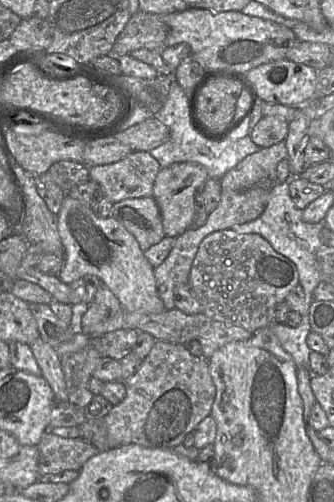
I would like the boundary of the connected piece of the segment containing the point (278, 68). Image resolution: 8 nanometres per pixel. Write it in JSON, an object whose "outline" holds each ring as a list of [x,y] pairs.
{"outline":[[[281,59],[251,69],[243,75],[243,80],[265,102],[300,107],[314,99],[318,70],[305,64]]]}

